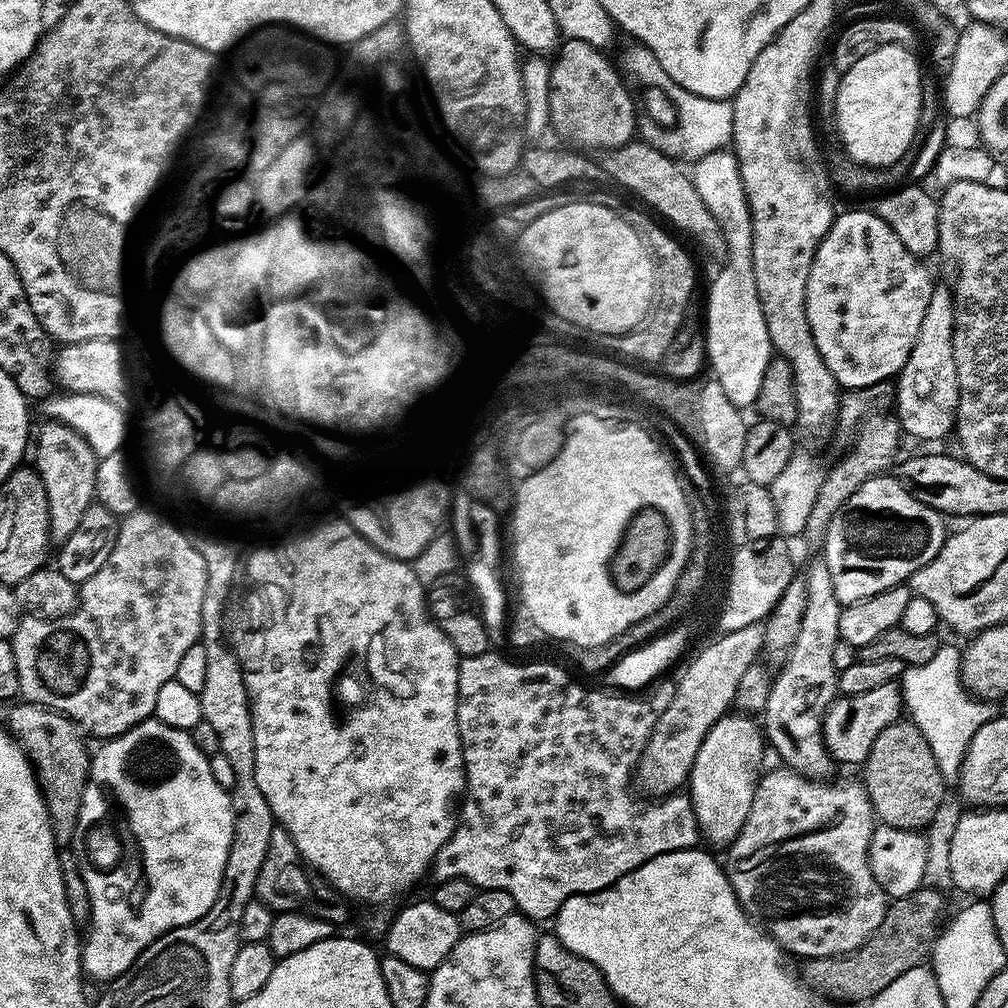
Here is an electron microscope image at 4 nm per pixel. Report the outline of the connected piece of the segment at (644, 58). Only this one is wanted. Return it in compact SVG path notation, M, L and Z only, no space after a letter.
M636 42L632 44L633 48L628 48L624 52L623 67L628 67L627 75L637 80L640 84L645 84L645 89L654 89L661 91L673 103L676 111L676 123L671 127L653 127L653 132L646 136L647 143L657 146L663 146L666 155L673 158L681 158L685 156L689 162L695 162L708 155L711 152L718 151L716 144L692 144L688 141L692 136L724 136L727 145L732 144L732 127L734 126L734 114L732 113L732 105L727 100L711 100L710 98L702 98L698 94L690 94L682 86L678 86L670 78L670 74L666 74L666 70L662 68L662 62L658 62L658 58L654 56L649 48L643 44Z

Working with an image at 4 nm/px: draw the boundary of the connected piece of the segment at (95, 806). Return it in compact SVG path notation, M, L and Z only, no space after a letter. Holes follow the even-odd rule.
M149 718L138 726L134 726L126 734L116 736L113 740L103 741L99 747L100 749L97 752L95 749L94 755L91 757L88 778L91 787L100 788L100 796L90 797L91 795L89 795L87 797L86 814L81 815L80 818L79 831L77 831L74 841L74 851L80 863L82 878L86 882L86 890L90 890L90 904L92 906L92 919L87 925L87 928L89 927L88 936L86 932L86 939L82 944L82 972L89 981L111 982L118 979L159 936L165 936L170 930L194 923L198 918L206 915L210 906L214 906L220 893L222 878L226 870L226 858L230 854L230 846L234 838L234 818L236 815L232 809L229 789L218 786L218 782L214 782L214 774L210 770L210 759L202 754L202 750L198 750L198 746L192 740L191 731L166 726L158 719ZM100 812L108 812L108 817L105 820L100 820ZM100 847L120 855L116 864L108 864L105 868L100 868Z

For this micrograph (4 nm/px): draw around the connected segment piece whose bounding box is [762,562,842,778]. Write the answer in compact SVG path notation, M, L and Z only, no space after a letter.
M816 562L816 565L806 573L806 614L802 616L802 626L798 628L798 638L795 639L795 644L788 654L788 659L784 662L779 672L775 675L770 690L770 698L766 698L766 706L762 713L762 731L766 737L767 743L780 753L783 763L789 768L793 768L796 772L801 772L803 776L813 778L828 778L834 769L834 757L826 747L824 739L824 715L827 714L829 706L838 696L838 670L834 666L834 646L841 639L838 634L838 618L842 605L838 602L838 594L834 594L834 582L830 582L830 570L822 562Z

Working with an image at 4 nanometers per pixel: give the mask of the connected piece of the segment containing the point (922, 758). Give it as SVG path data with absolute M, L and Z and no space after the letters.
M911 719L896 720L890 726L886 726L886 730L878 734L878 738L874 738L874 746L870 746L870 754L864 759L862 771L862 783L868 791L868 797L872 799L872 810L879 823L889 824L898 830L924 830L924 827L939 814L940 807L944 804L944 775L938 770L938 762L934 762L930 742L922 738L918 726L913 724Z

